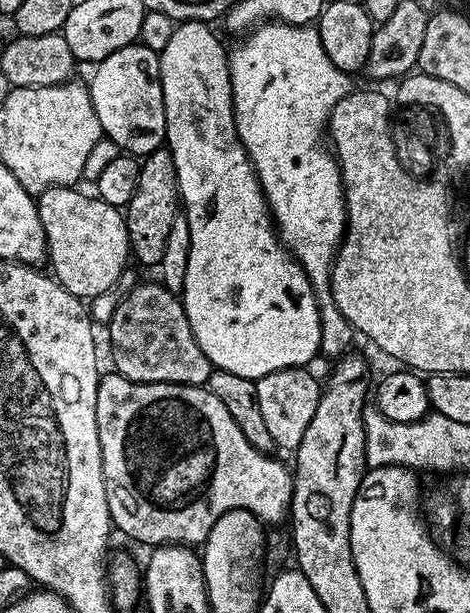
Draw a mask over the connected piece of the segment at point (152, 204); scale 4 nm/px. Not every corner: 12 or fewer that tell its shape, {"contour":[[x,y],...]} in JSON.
{"contour":[[141,158],[124,216],[133,260],[158,267],[180,216],[176,163]]}

